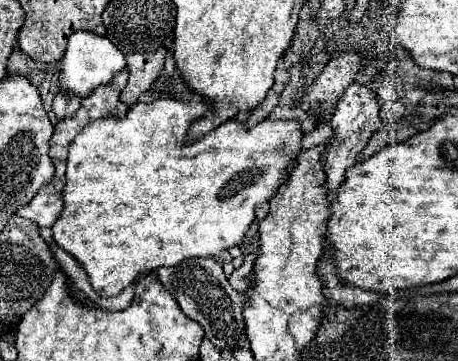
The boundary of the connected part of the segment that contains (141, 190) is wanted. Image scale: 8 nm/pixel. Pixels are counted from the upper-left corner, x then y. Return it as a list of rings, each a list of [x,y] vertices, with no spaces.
[[[159,98],[153,102],[137,102],[135,106],[129,108],[125,116],[105,116],[99,118],[91,124],[87,124],[71,142],[69,146],[69,162],[67,162],[67,182],[63,188],[63,212],[59,214],[57,222],[51,226],[53,230],[53,240],[57,242],[59,248],[63,248],[67,254],[71,254],[87,272],[89,284],[101,298],[111,298],[117,296],[121,290],[125,290],[139,274],[151,272],[159,266],[167,264],[179,264],[185,258],[193,256],[217,256],[223,250],[229,250],[233,246],[239,246],[245,232],[249,230],[251,222],[255,220],[255,206],[263,200],[271,200],[277,192],[277,188],[283,184],[283,178],[287,170],[293,166],[297,154],[301,152],[301,122],[297,120],[263,120],[255,128],[245,130],[243,124],[237,120],[227,120],[225,124],[217,126],[215,130],[207,132],[201,136],[195,144],[191,146],[181,146],[181,142],[187,138],[187,130],[193,124],[193,120],[199,120],[203,114],[207,114],[207,104],[205,102],[181,102],[173,98]]]

